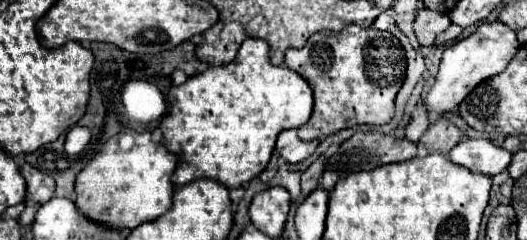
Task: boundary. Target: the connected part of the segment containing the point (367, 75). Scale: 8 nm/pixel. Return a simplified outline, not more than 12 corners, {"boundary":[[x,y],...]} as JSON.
{"boundary":[[317,31],[285,53],[313,89],[303,141],[389,123],[405,51],[389,31]]}

